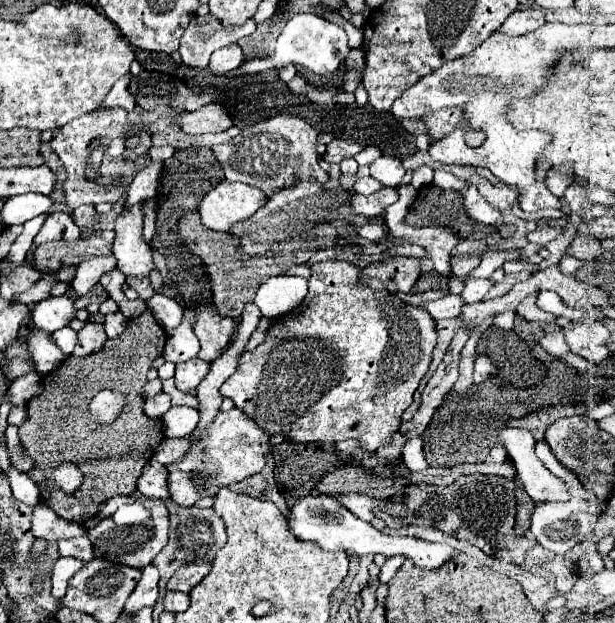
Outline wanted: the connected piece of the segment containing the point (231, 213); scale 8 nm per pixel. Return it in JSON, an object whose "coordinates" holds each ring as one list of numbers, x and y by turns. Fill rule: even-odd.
{"coordinates":[[223,180,201,200,199,216,207,228,229,232,235,222,251,218,265,202,267,196,263,190]]}

